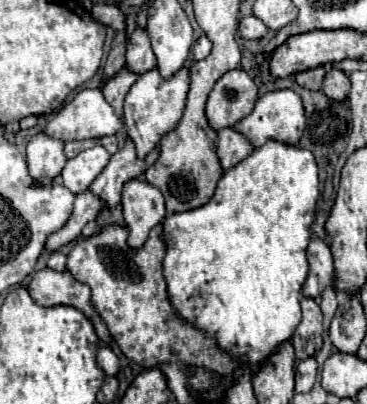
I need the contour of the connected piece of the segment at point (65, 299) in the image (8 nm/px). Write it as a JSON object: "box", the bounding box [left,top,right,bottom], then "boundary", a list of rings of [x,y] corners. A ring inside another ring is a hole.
{"box":[28,268,110,344],"boundary":[[[44,268],[32,276],[28,292],[38,306],[72,306],[80,310],[94,324],[98,338],[110,344],[108,328],[92,304],[90,286],[74,280],[70,272],[54,272],[50,268]]]}

